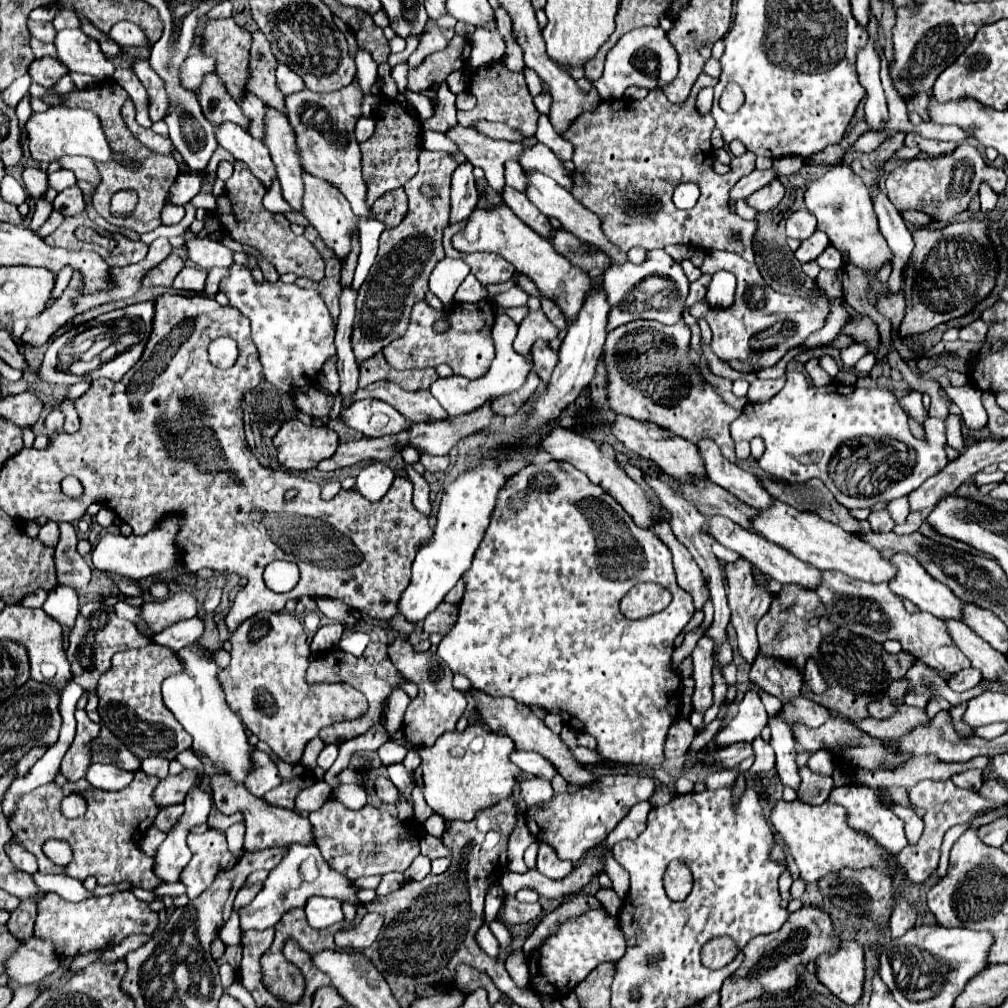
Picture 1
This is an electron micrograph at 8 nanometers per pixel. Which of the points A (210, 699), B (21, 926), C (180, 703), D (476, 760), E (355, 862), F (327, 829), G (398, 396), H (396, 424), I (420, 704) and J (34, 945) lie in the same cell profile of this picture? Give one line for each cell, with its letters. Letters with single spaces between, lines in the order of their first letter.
A C
B
D
E F
G
H
I
J

